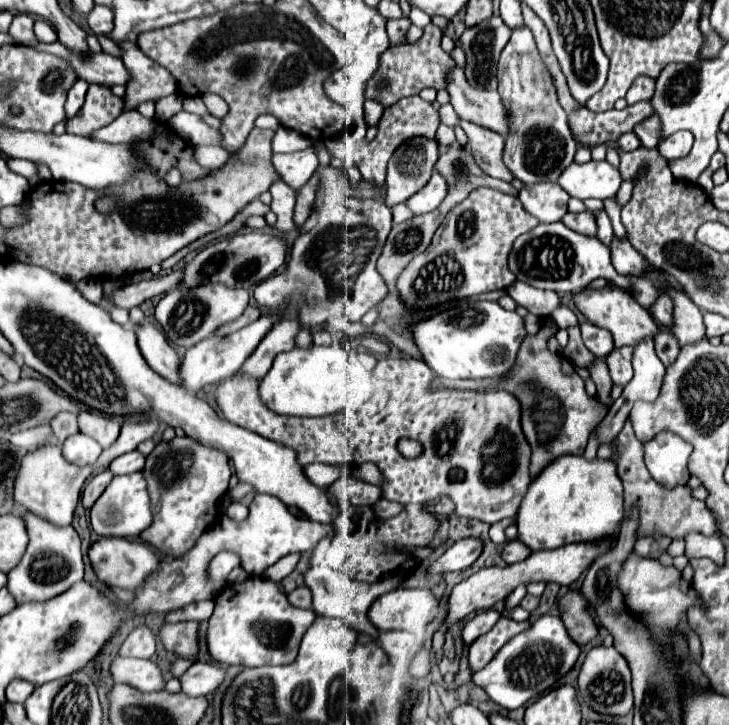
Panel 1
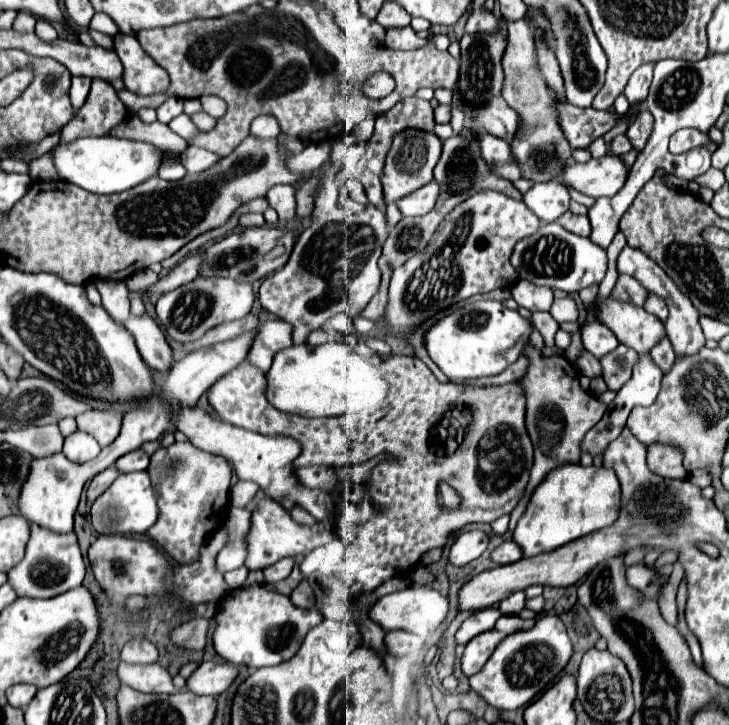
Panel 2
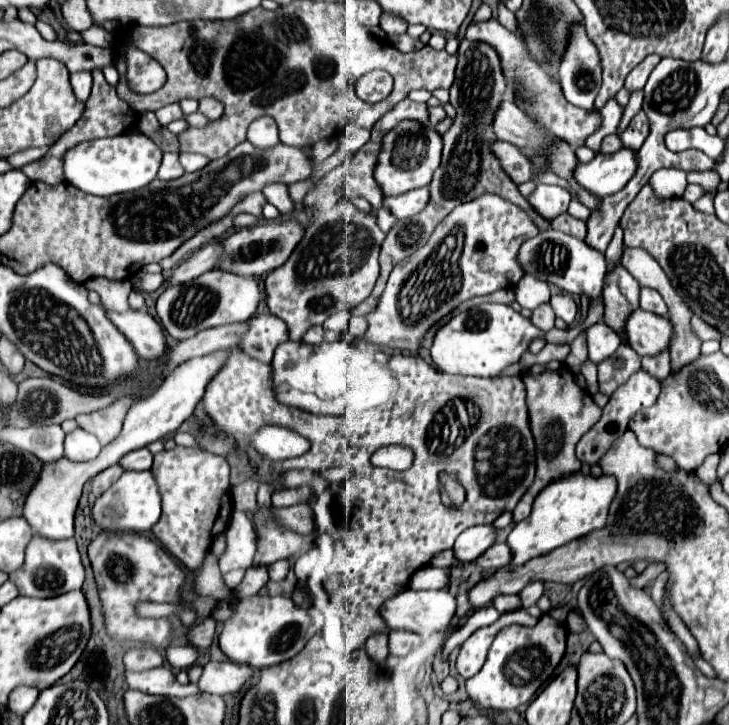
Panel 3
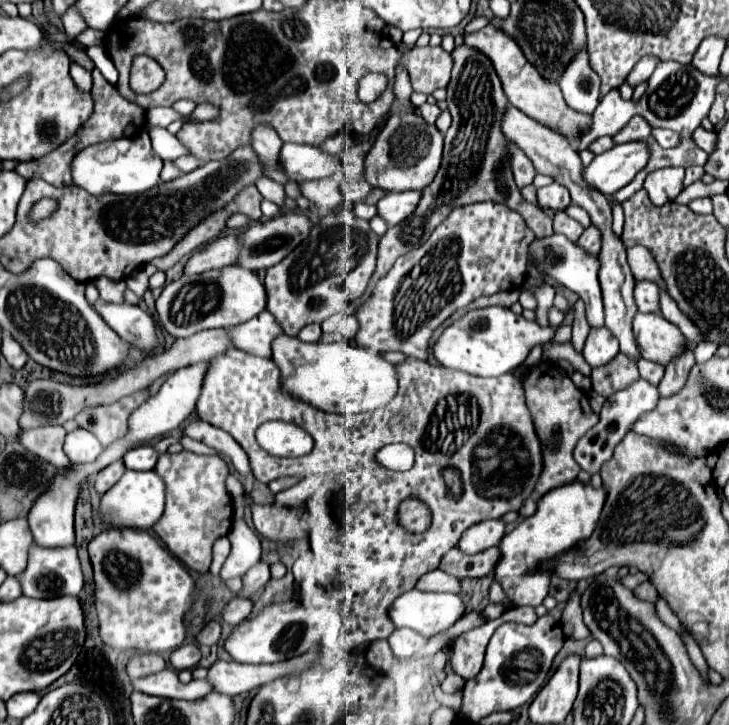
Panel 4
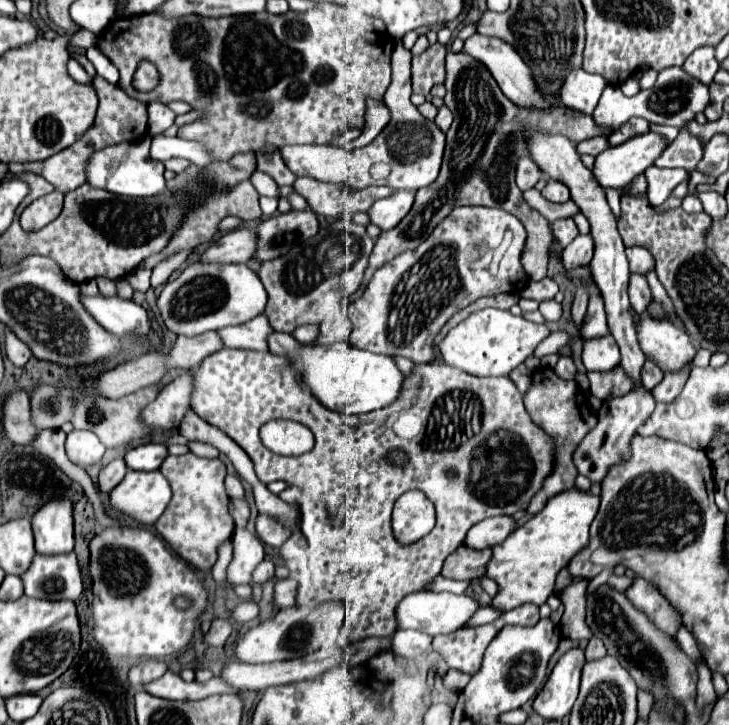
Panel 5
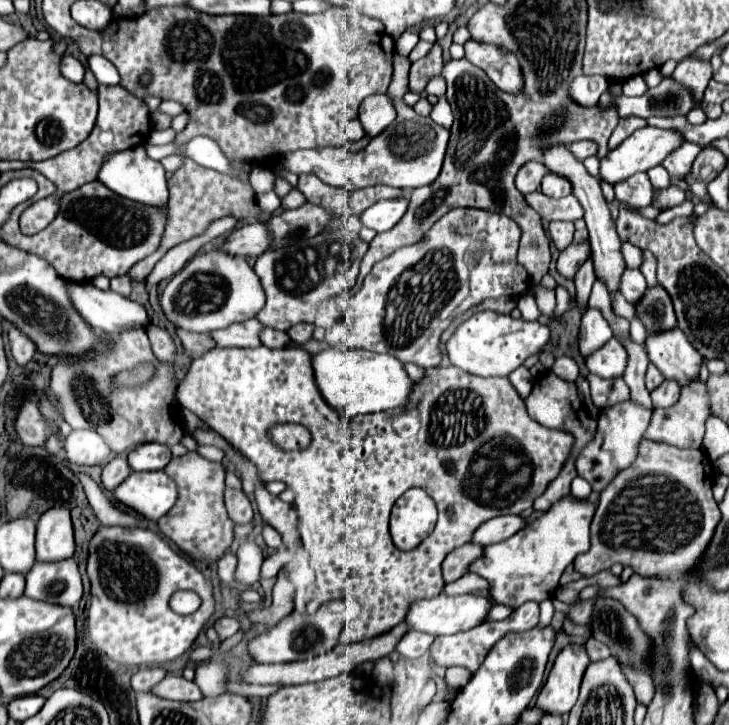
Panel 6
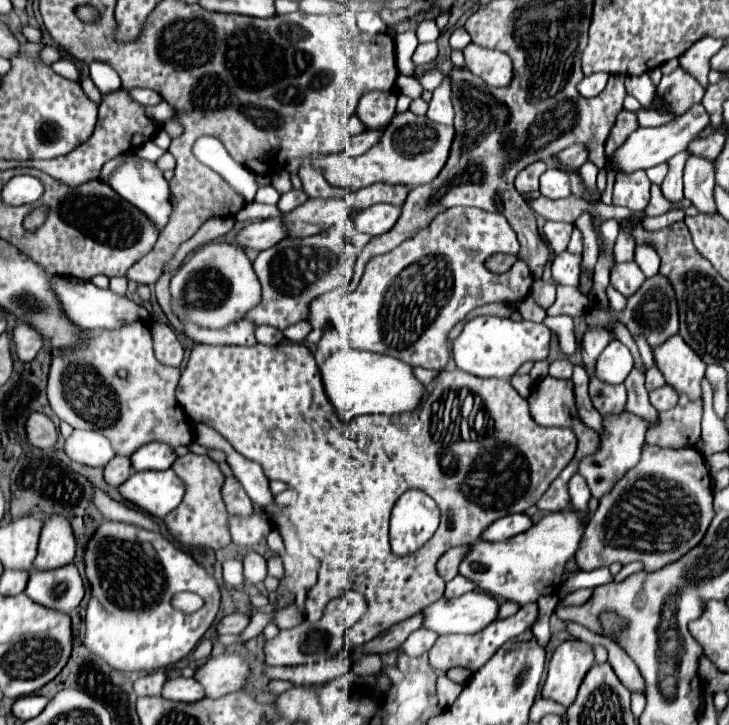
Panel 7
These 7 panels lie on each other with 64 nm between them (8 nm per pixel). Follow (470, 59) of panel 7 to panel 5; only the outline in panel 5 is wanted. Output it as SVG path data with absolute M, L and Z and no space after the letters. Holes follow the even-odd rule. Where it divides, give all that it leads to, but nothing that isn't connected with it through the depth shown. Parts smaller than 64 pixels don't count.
M474 34L464 42L464 52L468 52L474 60L480 60L480 64L484 64L488 68L488 72L492 72L492 76L498 80L500 90L514 102L520 106L536 106L536 108L548 108L548 98L540 96L540 92L534 86L534 80L530 76L528 66L522 62L520 54L506 42L498 40L498 38L488 38L488 36L480 36Z

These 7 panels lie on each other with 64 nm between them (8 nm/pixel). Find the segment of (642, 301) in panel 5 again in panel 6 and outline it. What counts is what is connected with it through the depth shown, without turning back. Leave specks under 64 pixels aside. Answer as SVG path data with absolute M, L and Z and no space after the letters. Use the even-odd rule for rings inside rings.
M626 268L624 276L620 276L620 292L632 304L636 304L646 290L646 280L638 268Z

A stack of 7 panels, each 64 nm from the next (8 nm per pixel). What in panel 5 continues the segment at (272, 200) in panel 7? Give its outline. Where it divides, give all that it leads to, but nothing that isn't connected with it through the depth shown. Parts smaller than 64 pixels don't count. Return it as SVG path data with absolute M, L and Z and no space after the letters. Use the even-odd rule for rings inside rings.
M260 196L260 208L262 208L263 216L270 218L276 214L276 208L278 208L278 198L266 198L266 196Z

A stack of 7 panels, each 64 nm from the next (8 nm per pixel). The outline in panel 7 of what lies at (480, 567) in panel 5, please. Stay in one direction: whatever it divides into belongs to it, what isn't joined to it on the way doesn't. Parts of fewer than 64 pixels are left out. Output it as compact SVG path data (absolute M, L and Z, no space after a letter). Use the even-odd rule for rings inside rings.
M462 546L462 548L450 548L448 552L444 552L438 560L438 574L448 582L452 580L456 574L458 574L458 564L462 560L462 556L466 554L468 546Z

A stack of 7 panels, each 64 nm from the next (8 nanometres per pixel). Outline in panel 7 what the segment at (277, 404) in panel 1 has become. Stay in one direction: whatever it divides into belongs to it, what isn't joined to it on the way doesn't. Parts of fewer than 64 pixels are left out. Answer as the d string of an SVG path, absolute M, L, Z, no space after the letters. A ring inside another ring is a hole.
M258 326L254 334L256 334L256 338L258 338L260 344L272 344L274 346L280 340L284 340L284 334L280 330L272 328L272 326ZM342 348L334 352L324 364L320 364L320 374L324 382L324 390L330 402L340 412L342 420L348 422L360 414L404 414L416 410L420 400L426 394L424 384L414 376L412 366L404 364L386 354L364 352L364 350L348 350Z

